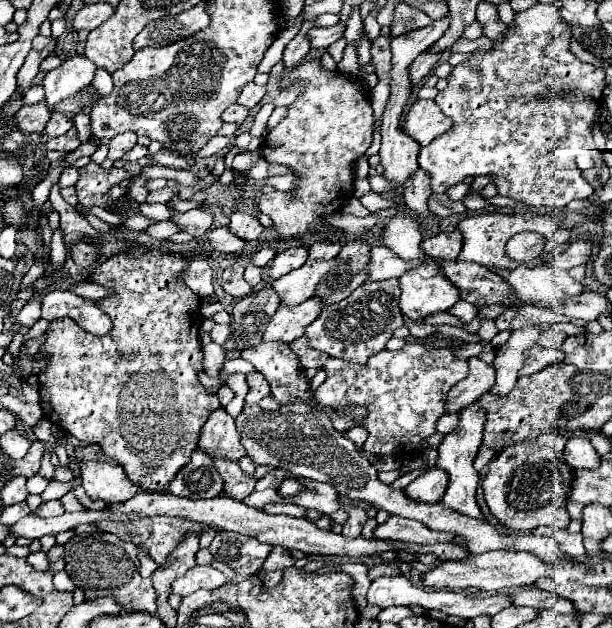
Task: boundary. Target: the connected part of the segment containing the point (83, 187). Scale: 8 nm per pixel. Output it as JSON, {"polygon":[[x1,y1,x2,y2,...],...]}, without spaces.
{"polygon":[[90,161,86,167,80,169,80,179,74,185,76,193,78,193,78,203,92,207,106,207,110,203,114,203,114,199,108,197,108,189,112,185,118,185,122,179,132,179,132,175,124,169,112,167,112,169,104,169,98,163]]}

